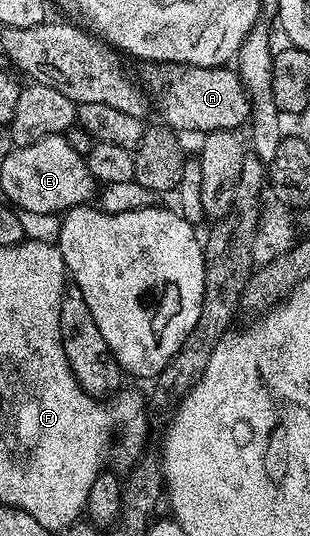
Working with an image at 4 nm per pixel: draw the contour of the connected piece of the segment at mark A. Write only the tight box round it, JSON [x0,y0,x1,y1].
[139,62,251,133]

